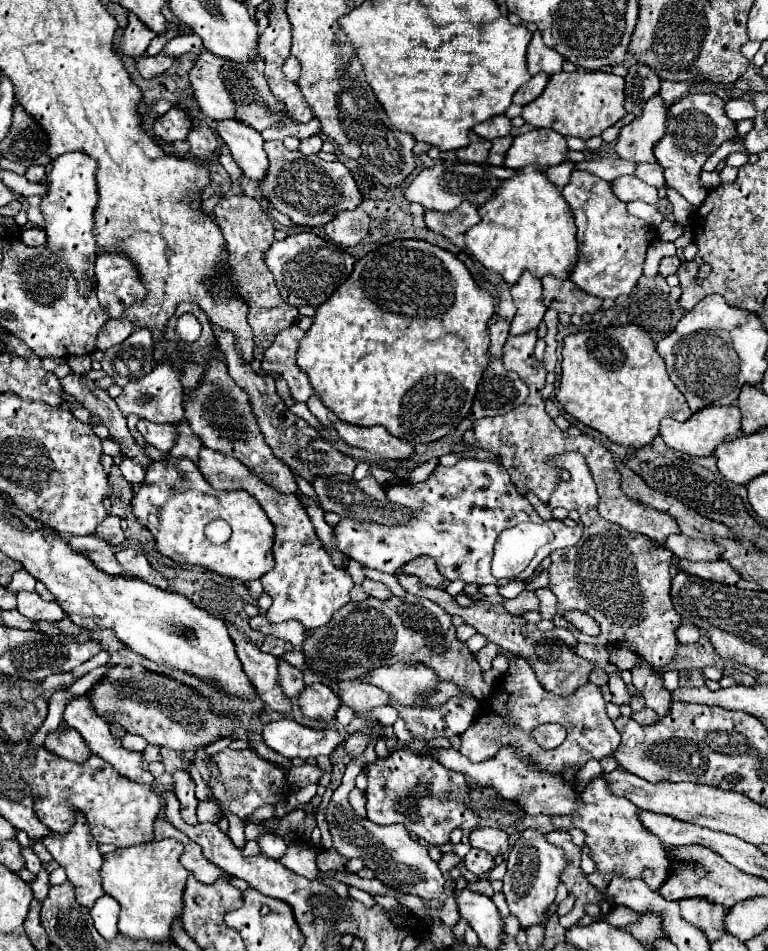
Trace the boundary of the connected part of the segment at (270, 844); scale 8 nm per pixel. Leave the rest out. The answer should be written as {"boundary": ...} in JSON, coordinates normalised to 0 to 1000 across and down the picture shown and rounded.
{"boundary":[[[346,877],[339,881],[339,892],[341,892],[341,898],[349,900],[349,902],[357,902],[357,904],[365,904],[372,896],[372,885],[365,881],[365,879],[357,879],[357,877]]]}

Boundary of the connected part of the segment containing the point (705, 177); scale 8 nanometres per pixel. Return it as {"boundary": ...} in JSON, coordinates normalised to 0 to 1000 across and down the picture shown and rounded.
{"boundary":[[[914,180],[911,188],[918,198],[922,200],[932,199],[939,193],[936,182],[932,180]]]}

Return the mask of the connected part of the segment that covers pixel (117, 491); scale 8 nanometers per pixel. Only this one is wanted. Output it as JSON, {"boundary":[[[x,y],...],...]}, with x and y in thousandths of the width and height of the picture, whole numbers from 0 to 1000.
{"boundary":[[[148,503],[146,505],[146,522],[143,522],[143,526],[146,526],[146,540],[151,540],[151,543],[156,543],[156,545],[172,545],[174,540],[172,540],[172,534],[169,534],[169,526],[172,526],[172,522],[174,522],[174,517],[172,517],[172,513],[169,513],[169,509],[161,505],[161,503]]]}

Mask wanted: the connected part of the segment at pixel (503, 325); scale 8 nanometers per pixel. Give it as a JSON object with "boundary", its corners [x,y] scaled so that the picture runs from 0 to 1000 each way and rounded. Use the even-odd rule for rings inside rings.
{"boundary":[[[646,334],[646,339],[638,341],[635,351],[638,351],[638,360],[641,360],[641,364],[638,364],[638,372],[641,374],[654,374],[654,364],[656,364],[656,360],[661,355],[661,347],[664,347],[664,339],[661,336]]]}

